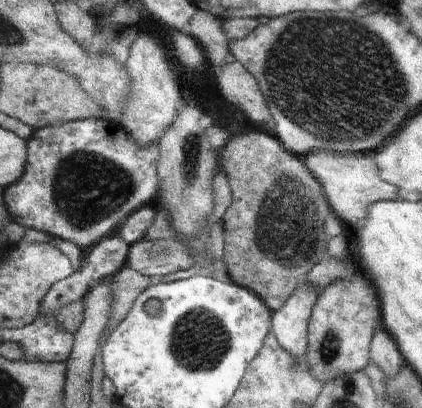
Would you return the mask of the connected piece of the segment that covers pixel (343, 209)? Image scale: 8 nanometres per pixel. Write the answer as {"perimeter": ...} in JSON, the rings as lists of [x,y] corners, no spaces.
{"perimeter":[[[313,151],[307,153],[303,164],[305,168],[320,182],[326,199],[338,218],[347,225],[367,218],[367,208],[374,202],[401,201],[399,189],[385,182],[379,176],[379,166],[373,153],[334,153],[329,151]]]}

